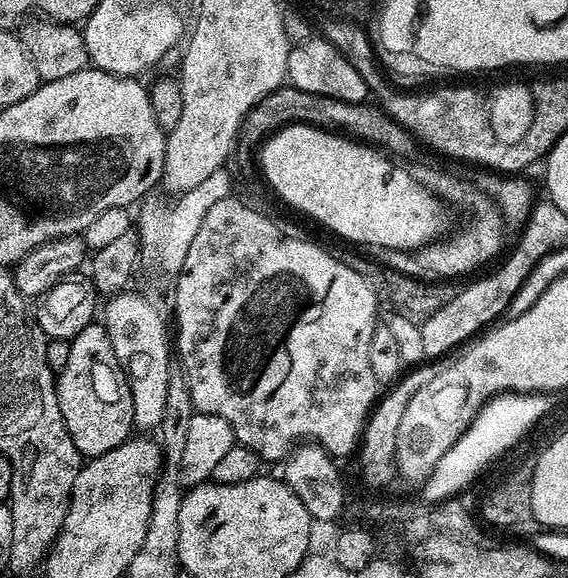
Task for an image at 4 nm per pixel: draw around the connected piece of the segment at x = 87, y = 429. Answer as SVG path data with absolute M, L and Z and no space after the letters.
M86 326L76 338L70 339L70 343L69 360L57 374L55 395L73 444L84 459L90 460L132 437L135 426L133 396L127 383L127 373L113 352L113 344L109 344L106 326Z

